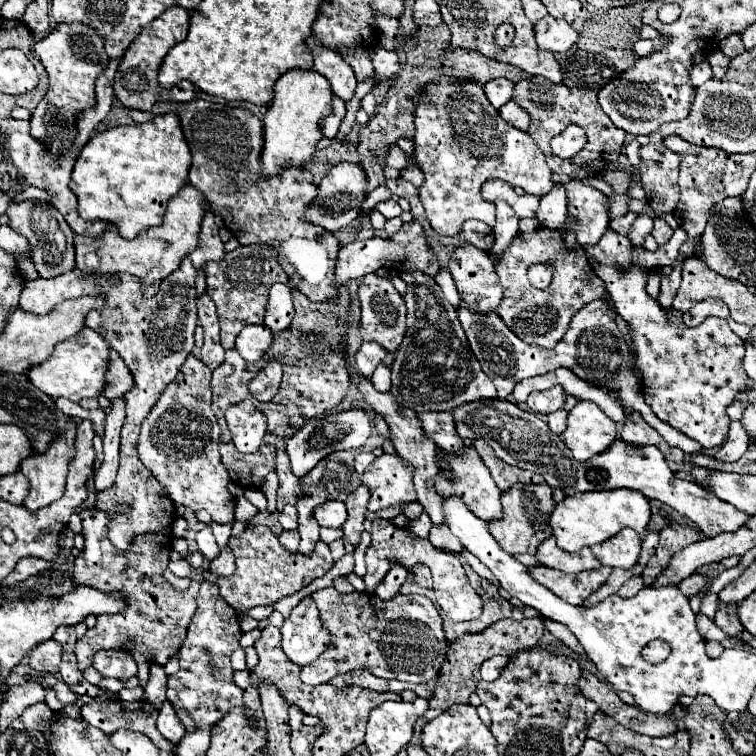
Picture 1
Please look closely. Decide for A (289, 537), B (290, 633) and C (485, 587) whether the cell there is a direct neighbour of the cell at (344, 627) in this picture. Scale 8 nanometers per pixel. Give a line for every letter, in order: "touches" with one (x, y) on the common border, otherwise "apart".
A: apart
B: touches (323, 628)
C: touches (444, 630)

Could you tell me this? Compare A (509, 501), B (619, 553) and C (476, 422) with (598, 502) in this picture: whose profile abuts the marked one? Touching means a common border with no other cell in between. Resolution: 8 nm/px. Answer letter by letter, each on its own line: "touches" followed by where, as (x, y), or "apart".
A: touches (548, 519)
B: touches (616, 534)
C: touches (610, 489)

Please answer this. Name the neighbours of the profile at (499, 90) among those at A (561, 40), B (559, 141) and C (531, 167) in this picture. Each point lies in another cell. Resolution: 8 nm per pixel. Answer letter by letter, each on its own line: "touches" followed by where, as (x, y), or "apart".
A: apart
B: apart
C: touches (488, 99)

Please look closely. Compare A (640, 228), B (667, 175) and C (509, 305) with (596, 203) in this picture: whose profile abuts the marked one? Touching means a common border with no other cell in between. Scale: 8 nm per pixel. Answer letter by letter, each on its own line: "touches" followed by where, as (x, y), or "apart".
A: apart
B: apart
C: touches (576, 231)

